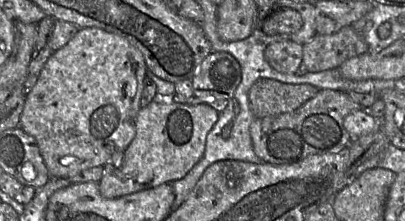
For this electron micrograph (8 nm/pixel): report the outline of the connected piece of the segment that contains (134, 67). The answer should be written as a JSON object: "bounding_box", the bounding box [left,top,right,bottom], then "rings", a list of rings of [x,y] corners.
{"bounding_box":[19,27,147,178],"rings":[[[97,27],[80,28],[66,45],[57,51],[52,52],[41,69],[33,86],[27,91],[19,122],[19,127],[35,138],[50,178],[71,178],[85,169],[104,166],[111,160],[113,153],[125,151],[136,134],[136,117],[141,109],[140,99],[143,92],[143,81],[146,73],[147,67],[144,57],[137,48],[131,45],[124,37]]]}

